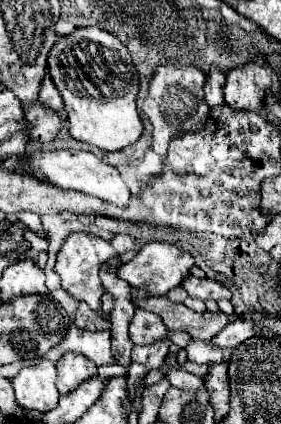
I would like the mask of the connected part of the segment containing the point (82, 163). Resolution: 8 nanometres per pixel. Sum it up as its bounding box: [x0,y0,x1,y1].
[29,149,131,207]

